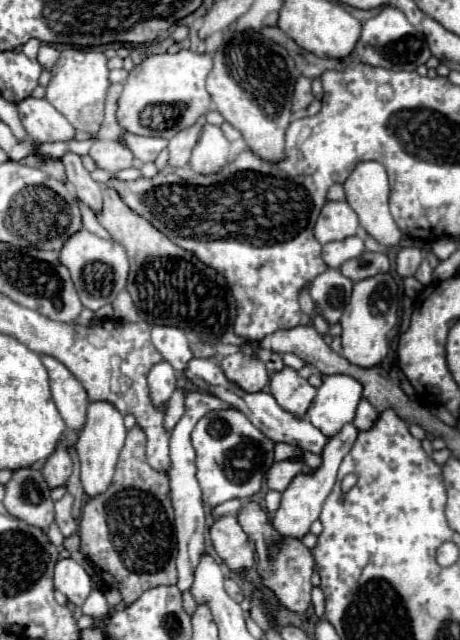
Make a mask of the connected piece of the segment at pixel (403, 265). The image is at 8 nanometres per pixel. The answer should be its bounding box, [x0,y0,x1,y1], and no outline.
[397,247,423,277]

